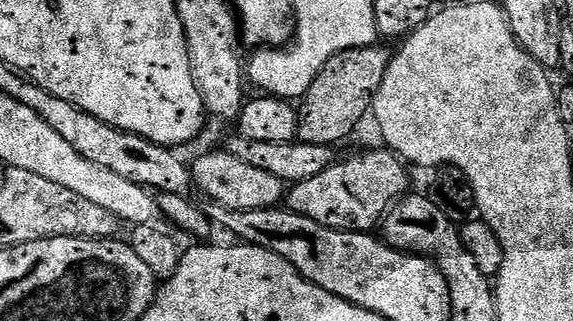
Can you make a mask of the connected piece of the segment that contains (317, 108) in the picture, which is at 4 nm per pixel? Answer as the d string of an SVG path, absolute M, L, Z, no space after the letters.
M382 45L357 47L351 51L341 51L324 65L324 69L312 81L312 85L301 96L302 107L297 108L298 138L297 142L308 145L334 147L342 143L362 123L362 118L371 114L374 94L384 81L391 52Z

